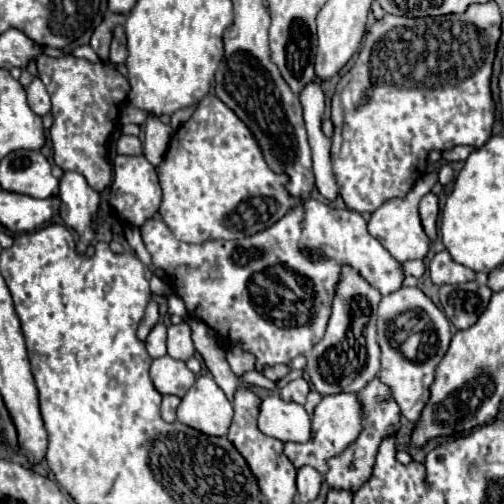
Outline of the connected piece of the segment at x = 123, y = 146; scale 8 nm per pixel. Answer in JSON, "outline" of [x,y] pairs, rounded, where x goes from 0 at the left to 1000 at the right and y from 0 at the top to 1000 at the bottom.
{"outline":[[[238,270],[230,302],[250,306],[250,310],[278,310],[286,298],[282,298],[282,282],[274,270]]]}

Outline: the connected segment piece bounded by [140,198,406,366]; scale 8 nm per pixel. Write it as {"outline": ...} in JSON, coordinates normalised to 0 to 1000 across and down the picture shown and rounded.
{"outline":[[[619,393],[583,413],[544,448],[460,480],[413,476],[401,484],[369,484],[345,472],[317,433],[290,437],[278,460],[294,500],[302,504],[302,524],[333,544],[337,563],[365,595],[373,623],[429,655],[448,687],[484,687],[484,694],[512,710],[512,726],[571,722],[579,710],[615,698],[619,687],[643,667],[679,524],[702,528],[758,587],[786,579],[806,548],[798,524],[730,464],[726,440],[710,421],[671,417]]]}

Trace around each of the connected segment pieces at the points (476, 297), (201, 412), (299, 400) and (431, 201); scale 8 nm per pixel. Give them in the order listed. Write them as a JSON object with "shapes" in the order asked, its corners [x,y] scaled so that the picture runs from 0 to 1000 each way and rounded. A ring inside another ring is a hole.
{"shapes":[[[[948,556],[921,563],[881,563],[873,571],[873,603],[889,635],[909,651],[925,655],[944,643],[948,627],[964,615],[976,575]]],[[[413,742],[389,750],[353,806],[353,833],[413,865],[444,865],[460,841],[460,825],[460,798]]],[[[587,750],[579,758],[571,758],[552,782],[560,794],[567,798],[587,798],[587,802],[603,802],[607,798],[607,786],[611,786],[611,758],[603,750]]],[[[853,381],[837,393],[833,401],[833,433],[837,433],[837,452],[849,464],[853,480],[865,476],[865,437],[869,437],[869,393]]]]}

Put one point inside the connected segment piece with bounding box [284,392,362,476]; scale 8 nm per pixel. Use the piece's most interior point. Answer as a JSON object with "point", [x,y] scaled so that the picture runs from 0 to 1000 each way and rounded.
{"point":[665,843]}

